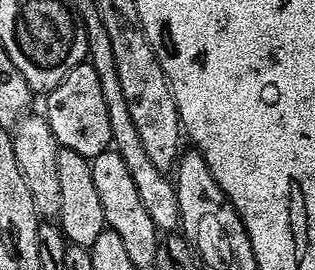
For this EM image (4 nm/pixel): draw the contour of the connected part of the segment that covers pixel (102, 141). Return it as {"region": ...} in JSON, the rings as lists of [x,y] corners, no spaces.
{"region":[[[88,62],[80,63],[72,70],[68,70],[68,74],[64,74],[64,82],[57,84],[51,92],[45,93],[44,100],[46,100],[45,120],[61,147],[76,150],[76,154],[87,158],[92,158],[111,147],[112,126],[108,122],[108,102],[104,102],[104,90],[100,87],[100,74],[96,74],[96,70]]]}

